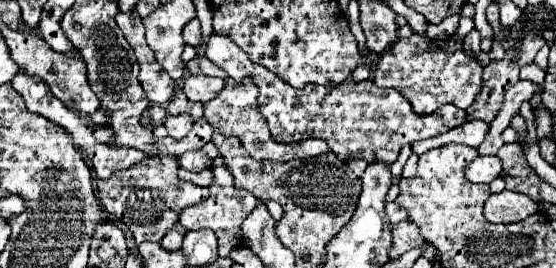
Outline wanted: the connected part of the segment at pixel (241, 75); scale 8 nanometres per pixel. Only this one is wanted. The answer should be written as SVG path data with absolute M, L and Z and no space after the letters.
M212 34L206 58L220 66L234 82L250 78L258 88L258 106L262 116L266 118L272 138L276 142L300 142L306 138L322 138L328 148L340 160L356 160L364 158L368 164L384 162L392 166L400 154L404 144L428 140L452 130L452 122L466 122L466 112L456 106L442 106L432 114L418 116L410 102L394 88L378 88L372 80L364 80L354 84L352 78L346 82L326 88L318 84L306 84L302 90L292 88L284 80L280 80L274 72L264 66L258 66L248 60L246 52L242 52L230 38Z

